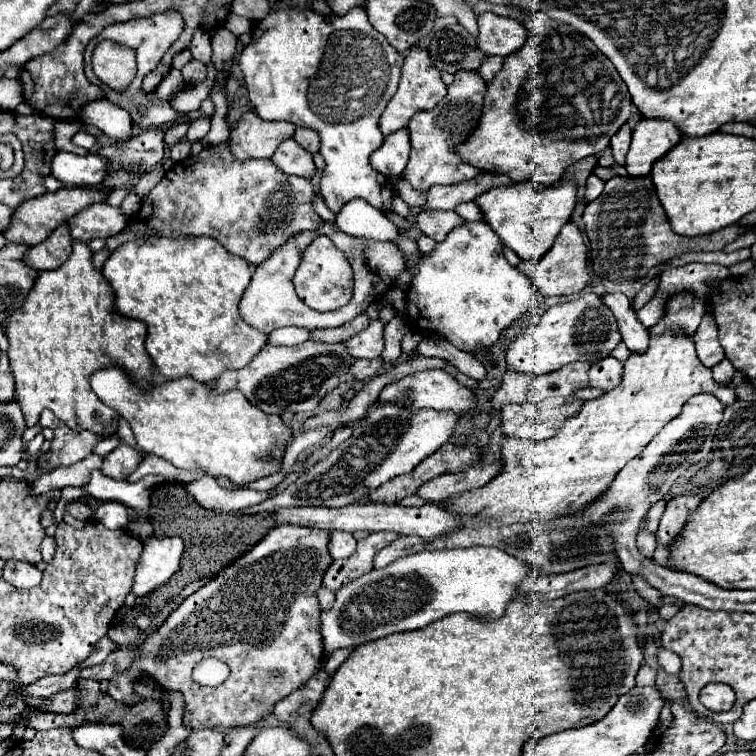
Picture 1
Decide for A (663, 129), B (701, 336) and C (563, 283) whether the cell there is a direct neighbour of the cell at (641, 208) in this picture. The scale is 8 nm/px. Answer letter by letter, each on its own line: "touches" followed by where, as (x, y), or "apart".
A: touches (638, 176)
B: apart
C: touches (587, 247)

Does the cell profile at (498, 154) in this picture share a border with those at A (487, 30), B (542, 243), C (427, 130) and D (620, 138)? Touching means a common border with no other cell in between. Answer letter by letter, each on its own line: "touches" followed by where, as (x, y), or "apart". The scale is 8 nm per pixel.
A: touches (522, 44)
B: touches (538, 181)
C: touches (469, 135)
D: touches (616, 132)

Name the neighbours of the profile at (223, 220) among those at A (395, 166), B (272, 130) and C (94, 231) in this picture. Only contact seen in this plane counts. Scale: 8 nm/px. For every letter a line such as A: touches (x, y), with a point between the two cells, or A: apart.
A: apart
B: touches (244, 159)
C: touches (119, 231)

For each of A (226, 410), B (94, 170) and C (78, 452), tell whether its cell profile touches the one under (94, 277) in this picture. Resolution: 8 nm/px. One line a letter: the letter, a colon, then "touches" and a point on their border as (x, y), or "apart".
A: touches (129, 380)
B: apart
C: touches (66, 424)

